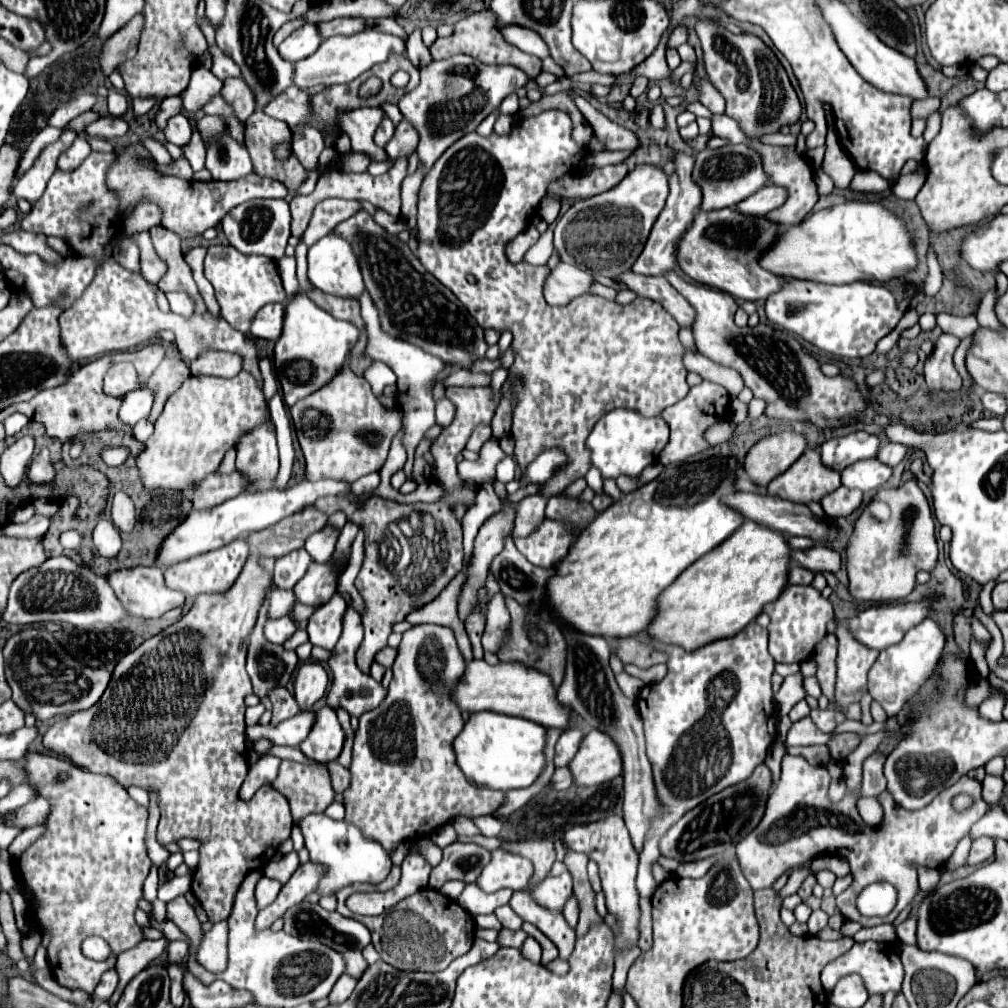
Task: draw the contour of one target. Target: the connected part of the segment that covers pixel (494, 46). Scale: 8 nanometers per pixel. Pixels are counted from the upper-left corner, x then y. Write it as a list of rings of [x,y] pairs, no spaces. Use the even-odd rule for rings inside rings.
[[[490,7],[482,9],[482,11],[476,11],[464,19],[460,19],[456,25],[454,25],[454,33],[450,37],[444,37],[444,39],[436,39],[434,45],[430,47],[430,53],[436,61],[442,61],[442,59],[450,59],[454,55],[470,55],[486,65],[498,65],[498,63],[504,63],[504,65],[514,65],[518,69],[522,69],[530,79],[534,79],[538,73],[540,73],[540,67],[542,67],[542,61],[536,57],[536,55],[528,55],[524,51],[520,51],[518,47],[514,47],[512,43],[508,43],[502,33],[500,33],[500,27],[496,25],[496,17],[494,17],[494,11]]]

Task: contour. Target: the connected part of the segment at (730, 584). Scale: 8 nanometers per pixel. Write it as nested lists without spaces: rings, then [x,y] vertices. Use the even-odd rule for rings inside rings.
[[[744,521],[714,553],[700,557],[670,589],[662,591],[658,617],[650,621],[646,633],[656,641],[666,641],[666,645],[678,645],[686,651],[700,649],[720,637],[734,637],[756,619],[766,603],[782,593],[788,583],[788,563],[790,547],[782,533]]]

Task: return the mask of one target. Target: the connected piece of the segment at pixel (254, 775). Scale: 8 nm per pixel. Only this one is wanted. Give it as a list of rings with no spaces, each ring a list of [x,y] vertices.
[[[262,757],[258,763],[250,765],[250,773],[242,785],[242,791],[240,791],[240,797],[242,799],[250,799],[254,795],[254,791],[262,785],[268,785],[274,781],[276,777],[276,765],[280,763],[278,757]]]

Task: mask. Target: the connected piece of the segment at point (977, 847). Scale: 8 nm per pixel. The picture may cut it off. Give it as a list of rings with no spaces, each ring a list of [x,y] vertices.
[[[980,837],[980,839],[976,839],[972,843],[972,849],[970,849],[966,865],[980,865],[980,863],[988,861],[992,855],[994,855],[994,839]]]

